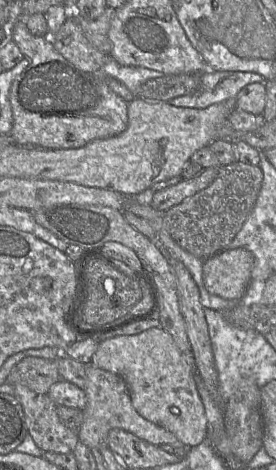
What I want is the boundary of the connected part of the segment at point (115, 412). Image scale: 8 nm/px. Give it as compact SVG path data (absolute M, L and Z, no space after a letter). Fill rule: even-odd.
M86 365L86 405L83 408L83 423L78 432L78 440L88 448L108 447L108 433L117 428L132 433L153 445L170 444L185 447L174 434L146 420L133 407L127 385L122 377L109 371Z

